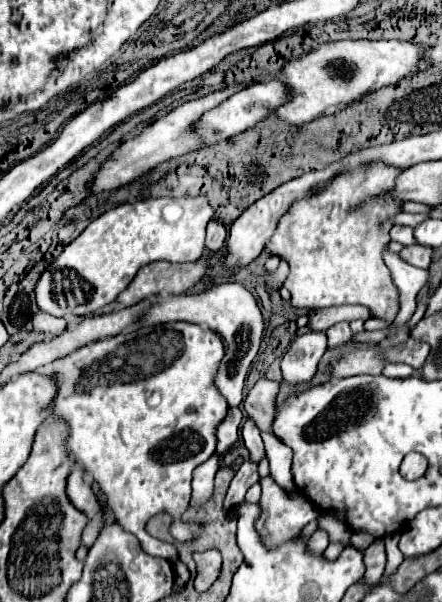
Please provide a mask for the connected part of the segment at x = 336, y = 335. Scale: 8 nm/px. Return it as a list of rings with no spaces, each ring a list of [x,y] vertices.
[[[341,321],[337,325],[333,325],[331,329],[327,329],[327,337],[329,337],[329,347],[335,347],[335,345],[343,345],[343,343],[349,343],[353,333],[349,329],[349,323],[347,321]]]

